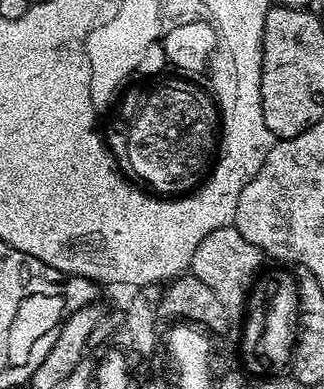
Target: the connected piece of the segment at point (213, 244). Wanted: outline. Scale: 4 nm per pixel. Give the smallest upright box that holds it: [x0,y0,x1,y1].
[191,225,263,329]

